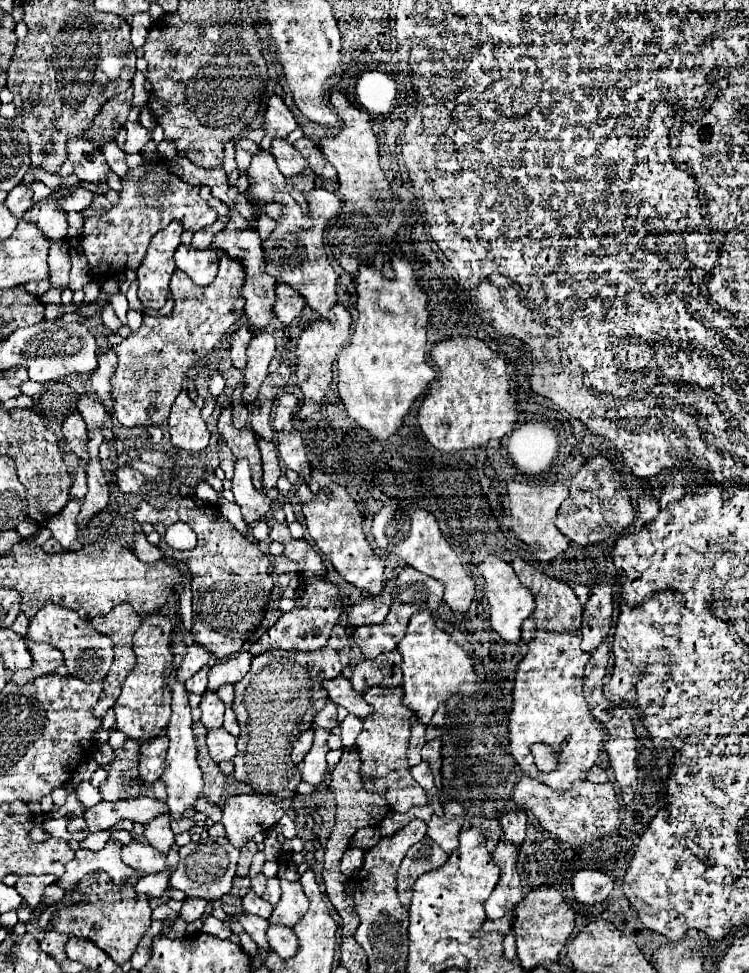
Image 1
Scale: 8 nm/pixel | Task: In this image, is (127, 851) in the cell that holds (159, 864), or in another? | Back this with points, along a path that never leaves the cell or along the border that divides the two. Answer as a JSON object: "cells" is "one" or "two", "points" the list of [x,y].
{"cells":"one","points":[[147,859]]}

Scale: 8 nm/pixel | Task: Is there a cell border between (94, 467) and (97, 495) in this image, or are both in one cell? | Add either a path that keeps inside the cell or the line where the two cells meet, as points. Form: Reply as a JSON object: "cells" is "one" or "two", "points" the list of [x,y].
{"cells":"one","points":[[96,488]]}

